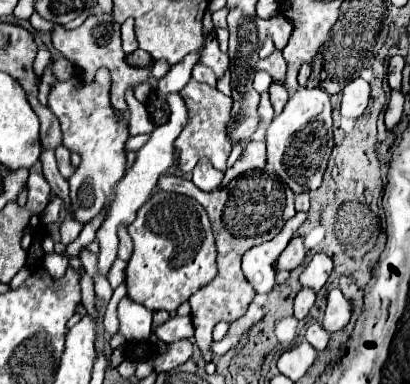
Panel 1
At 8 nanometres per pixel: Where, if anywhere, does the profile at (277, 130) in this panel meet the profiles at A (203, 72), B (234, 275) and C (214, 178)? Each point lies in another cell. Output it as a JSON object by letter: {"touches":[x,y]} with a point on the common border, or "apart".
{"A":"apart","B":{"touches":[281,179]},"C":"apart"}

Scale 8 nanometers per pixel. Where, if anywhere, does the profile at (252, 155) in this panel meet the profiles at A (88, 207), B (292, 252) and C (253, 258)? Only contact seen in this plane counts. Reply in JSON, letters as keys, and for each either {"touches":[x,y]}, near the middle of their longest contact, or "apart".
{"A":"apart","B":"apart","C":"apart"}

